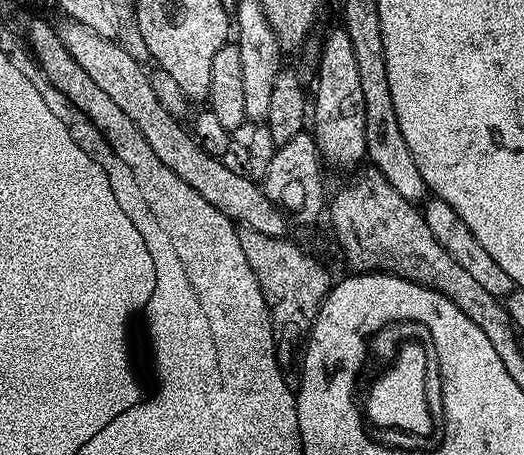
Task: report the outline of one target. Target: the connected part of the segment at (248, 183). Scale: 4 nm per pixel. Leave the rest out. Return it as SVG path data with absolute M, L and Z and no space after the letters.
M68 17L59 21L55 26L60 43L91 81L135 122L136 127L143 133L144 140L154 150L155 157L158 157L163 165L236 224L259 229L259 233L267 236L286 236L285 229L289 223L285 213L278 210L266 197L264 188L256 180L248 174L232 172L218 156L209 155L198 145L190 130L186 126L184 128L165 107L134 54L125 51L115 40L100 37L99 33L87 25Z

